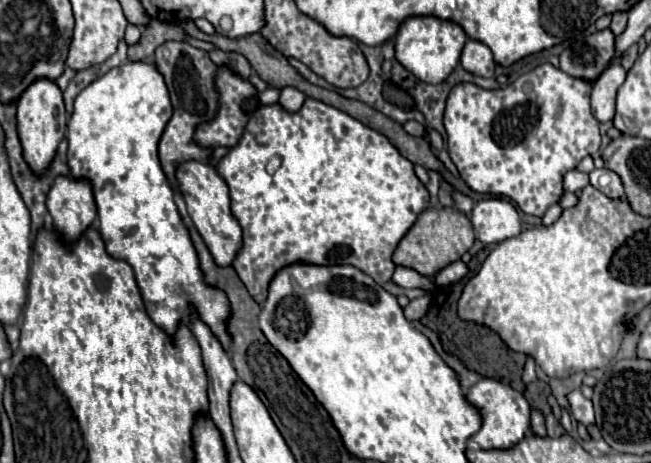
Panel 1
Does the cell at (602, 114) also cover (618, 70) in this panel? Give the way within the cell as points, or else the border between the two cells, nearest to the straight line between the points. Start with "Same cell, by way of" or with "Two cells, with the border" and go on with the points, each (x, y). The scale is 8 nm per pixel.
Same cell, by way of (599, 108)

